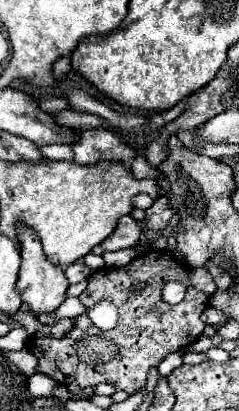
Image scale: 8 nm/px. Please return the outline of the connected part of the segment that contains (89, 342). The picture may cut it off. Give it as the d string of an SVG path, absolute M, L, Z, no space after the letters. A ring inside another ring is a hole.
M147 249L125 267L103 267L93 271L87 281L87 289L79 295L81 303L89 309L101 299L111 299L119 307L119 323L111 331L99 331L89 323L87 313L83 313L75 319L73 329L65 337L45 335L31 339L31 351L39 359L35 373L45 373L59 385L67 387L75 383L85 389L109 381L117 385L117 389L133 393L145 387L151 367L157 367L169 353L195 343L205 329L201 313L209 307L209 295L191 285L189 265L177 261L169 251ZM169 281L179 281L187 287L185 299L177 305L169 305L161 299L161 289ZM139 283L143 283L141 289L137 289Z

